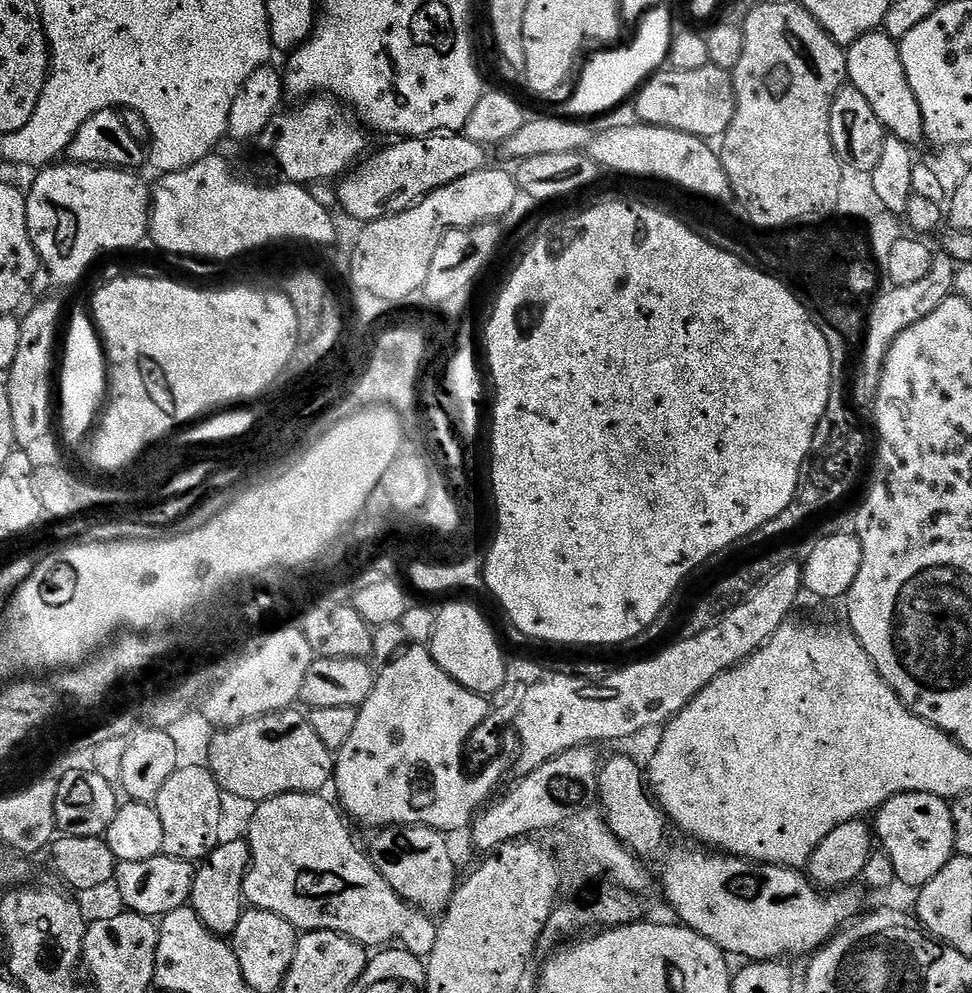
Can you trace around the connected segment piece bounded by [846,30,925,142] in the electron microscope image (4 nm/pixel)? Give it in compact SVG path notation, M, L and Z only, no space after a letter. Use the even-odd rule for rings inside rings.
M877 30L867 32L853 44L847 45L846 51L851 87L858 89L865 96L866 102L870 102L885 133L896 136L899 140L923 141L925 134L922 110L918 106L918 98L914 98L914 90L910 90L910 82L902 66L899 43L890 39L882 30Z

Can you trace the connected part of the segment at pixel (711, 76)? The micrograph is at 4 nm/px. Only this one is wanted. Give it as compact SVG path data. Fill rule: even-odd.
M709 66L702 70L660 70L648 77L635 93L636 116L641 124L677 128L705 138L723 137L736 113L736 91L729 69Z

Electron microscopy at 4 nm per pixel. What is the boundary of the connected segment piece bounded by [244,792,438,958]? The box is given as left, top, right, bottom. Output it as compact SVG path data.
M287 792L269 800L259 801L255 805L256 813L253 814L252 821L248 824L248 833L246 833L248 847L252 849L252 863L247 876L244 878L245 901L253 908L261 908L286 918L286 922L293 924L297 930L303 930L304 932L337 932L343 936L350 937L351 940L357 940L358 943L365 946L373 946L372 944L388 946L393 942L399 942L410 954L427 958L434 950L434 938L438 927L437 921L429 913L420 908L415 908L414 905L401 898L390 886L390 882L386 882L386 878L382 878L380 869L372 862L372 857L368 855L361 845L360 848L356 845L356 840L352 837L351 830L344 825L345 817L342 815L341 809L333 801L332 805L326 797L327 795L314 792Z

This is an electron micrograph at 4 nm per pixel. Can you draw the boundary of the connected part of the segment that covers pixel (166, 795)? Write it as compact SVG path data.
M196 764L181 766L176 769L174 774L170 774L166 786L158 794L154 802L154 807L158 818L162 818L162 846L163 855L182 858L193 862L203 862L208 859L209 854L216 849L222 842L220 836L220 823L224 820L224 800L220 783L215 780L207 767Z

